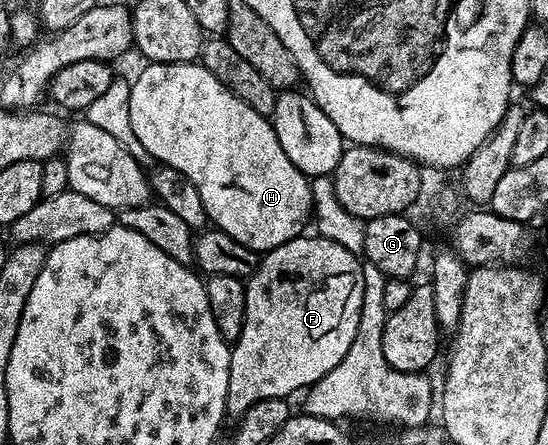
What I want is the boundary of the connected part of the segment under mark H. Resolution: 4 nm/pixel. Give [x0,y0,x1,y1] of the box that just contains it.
[131,63,313,255]

